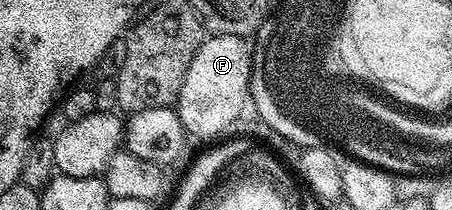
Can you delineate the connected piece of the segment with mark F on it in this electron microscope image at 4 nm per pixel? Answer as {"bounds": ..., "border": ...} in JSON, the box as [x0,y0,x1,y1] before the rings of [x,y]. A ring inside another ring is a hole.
{"bounds":[174,34,252,140],"border":[[[214,34],[198,48],[186,76],[182,80],[180,96],[174,109],[180,115],[185,135],[200,140],[206,134],[214,134],[221,127],[233,129],[237,125],[244,105],[250,102],[249,86],[252,74],[252,52],[243,37],[234,34]]]}

